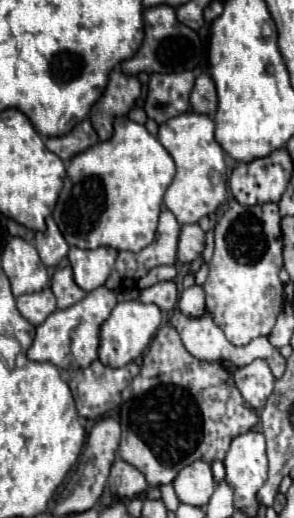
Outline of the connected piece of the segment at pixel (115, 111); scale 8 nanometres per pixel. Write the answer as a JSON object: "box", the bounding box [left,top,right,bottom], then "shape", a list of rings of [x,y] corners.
{"box":[90,69,140,141],"shape":[[[114,69],[110,73],[106,91],[90,111],[90,121],[100,141],[110,139],[114,117],[126,115],[134,107],[138,97],[140,97],[140,81],[134,75],[126,75]]]}

